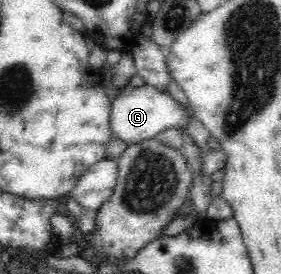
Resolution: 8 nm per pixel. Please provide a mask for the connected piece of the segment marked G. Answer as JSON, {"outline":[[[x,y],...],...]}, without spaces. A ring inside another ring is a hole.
{"outline":[[[146,83],[140,87],[126,85],[111,100],[110,132],[127,145],[153,141],[153,138],[164,129],[186,129],[188,121],[190,121],[188,108],[178,104],[166,90]]]}

